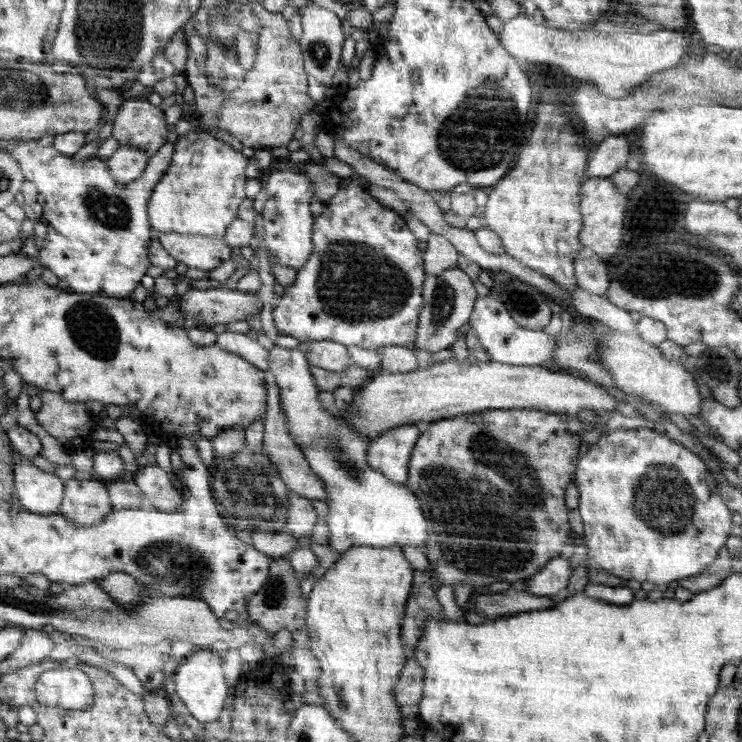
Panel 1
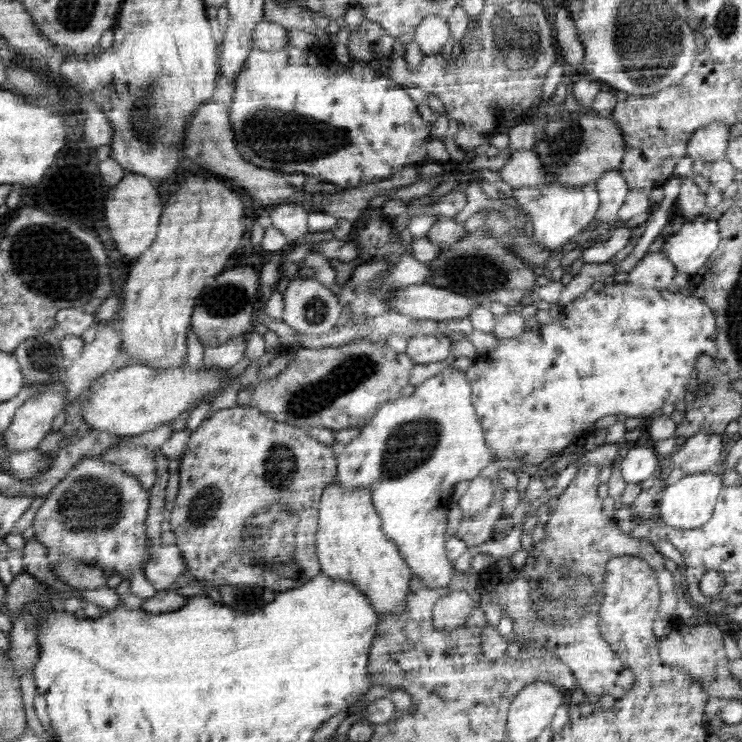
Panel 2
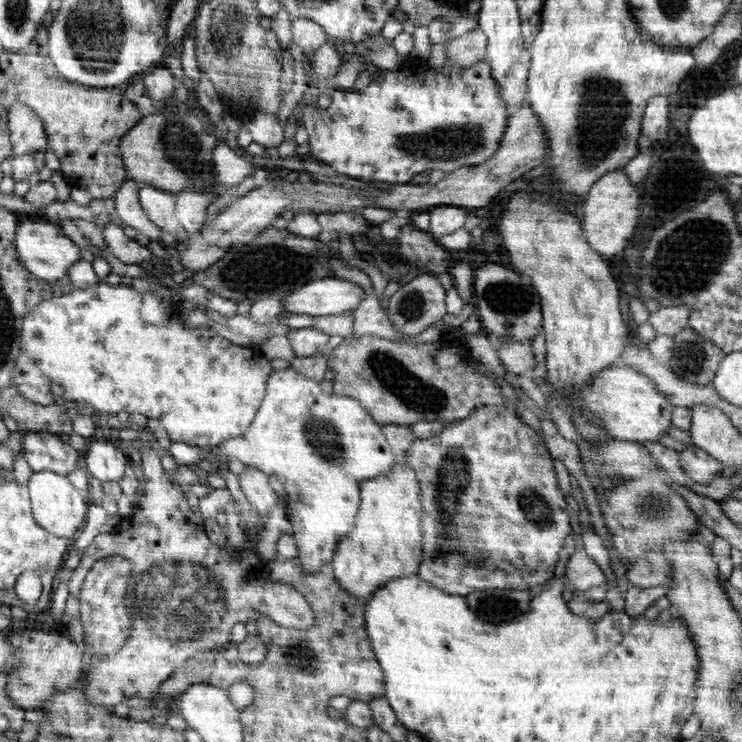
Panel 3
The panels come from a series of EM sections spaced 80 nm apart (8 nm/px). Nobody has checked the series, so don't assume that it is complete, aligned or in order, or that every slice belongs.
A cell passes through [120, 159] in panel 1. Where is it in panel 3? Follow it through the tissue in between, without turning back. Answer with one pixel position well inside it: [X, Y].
[126, 204]

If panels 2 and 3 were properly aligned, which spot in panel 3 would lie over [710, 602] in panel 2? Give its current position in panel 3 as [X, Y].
[29, 607]

